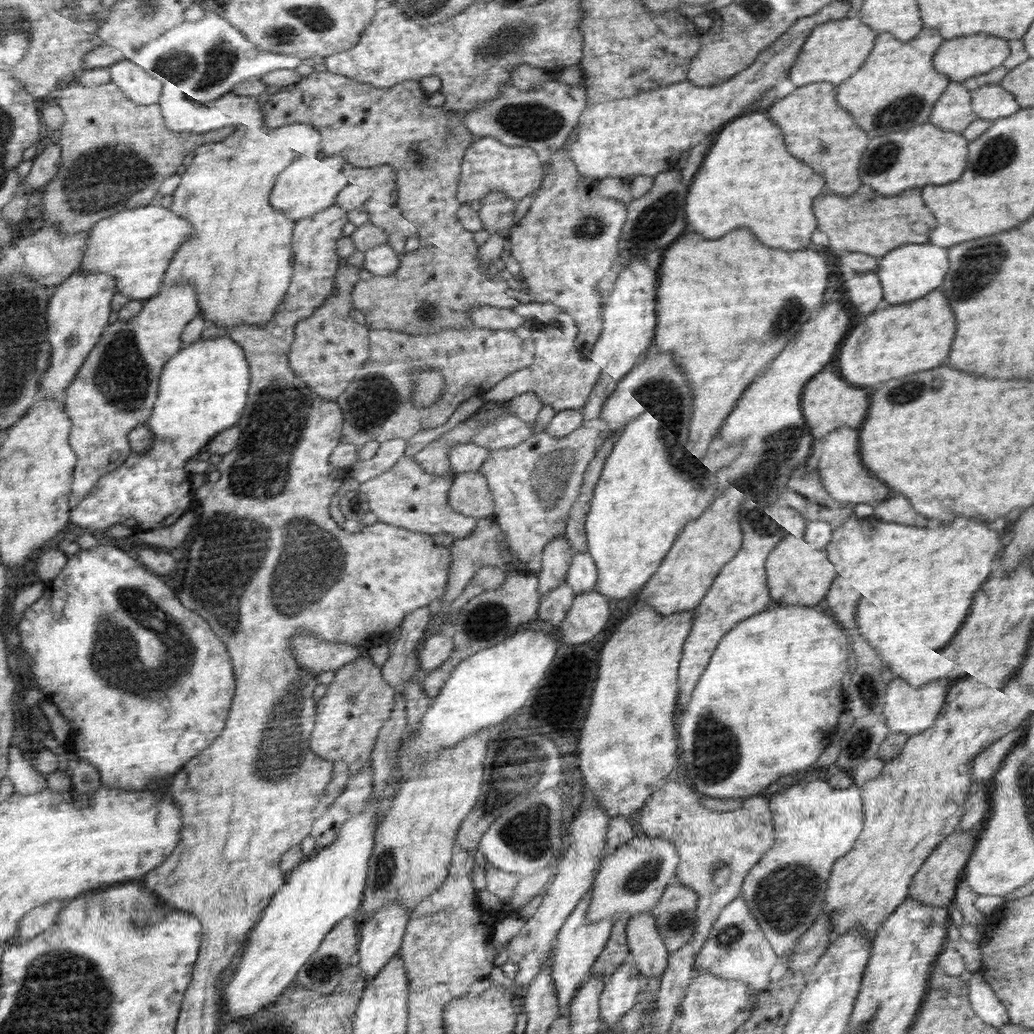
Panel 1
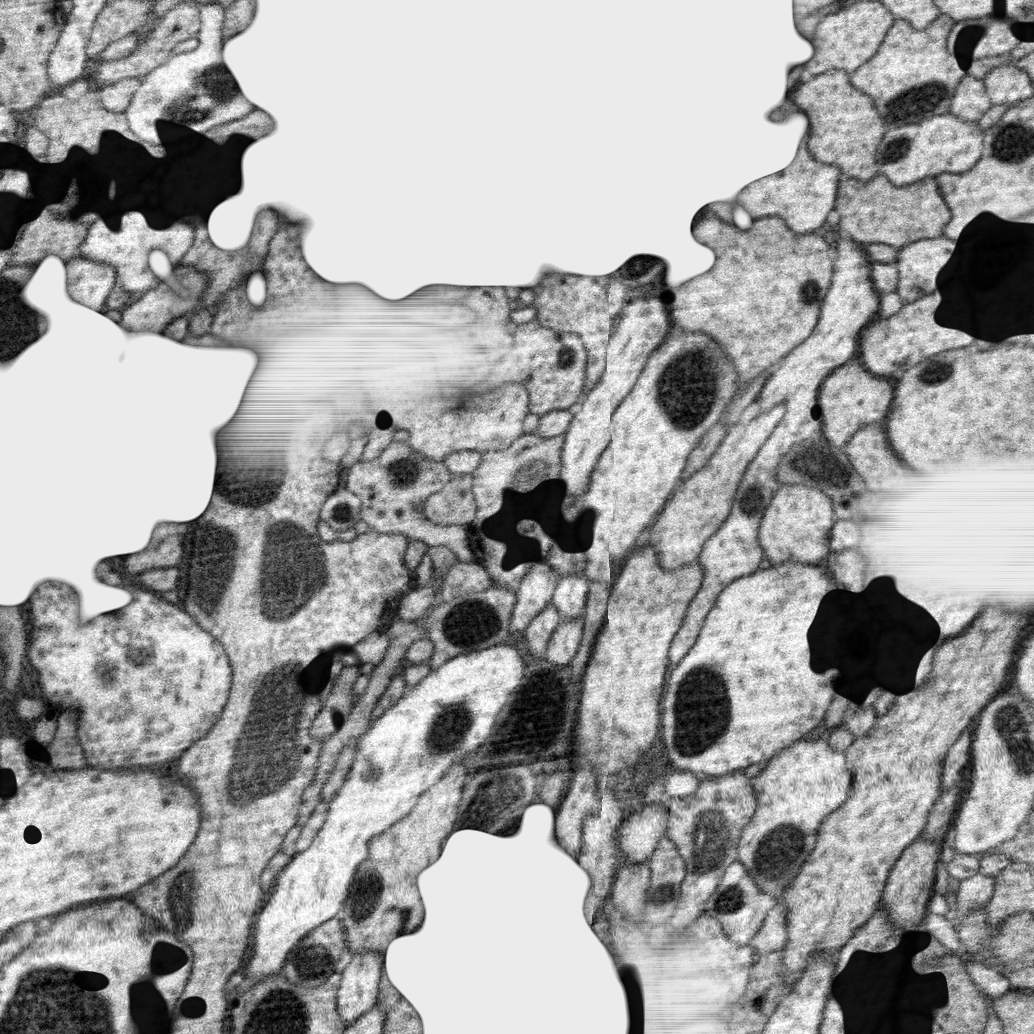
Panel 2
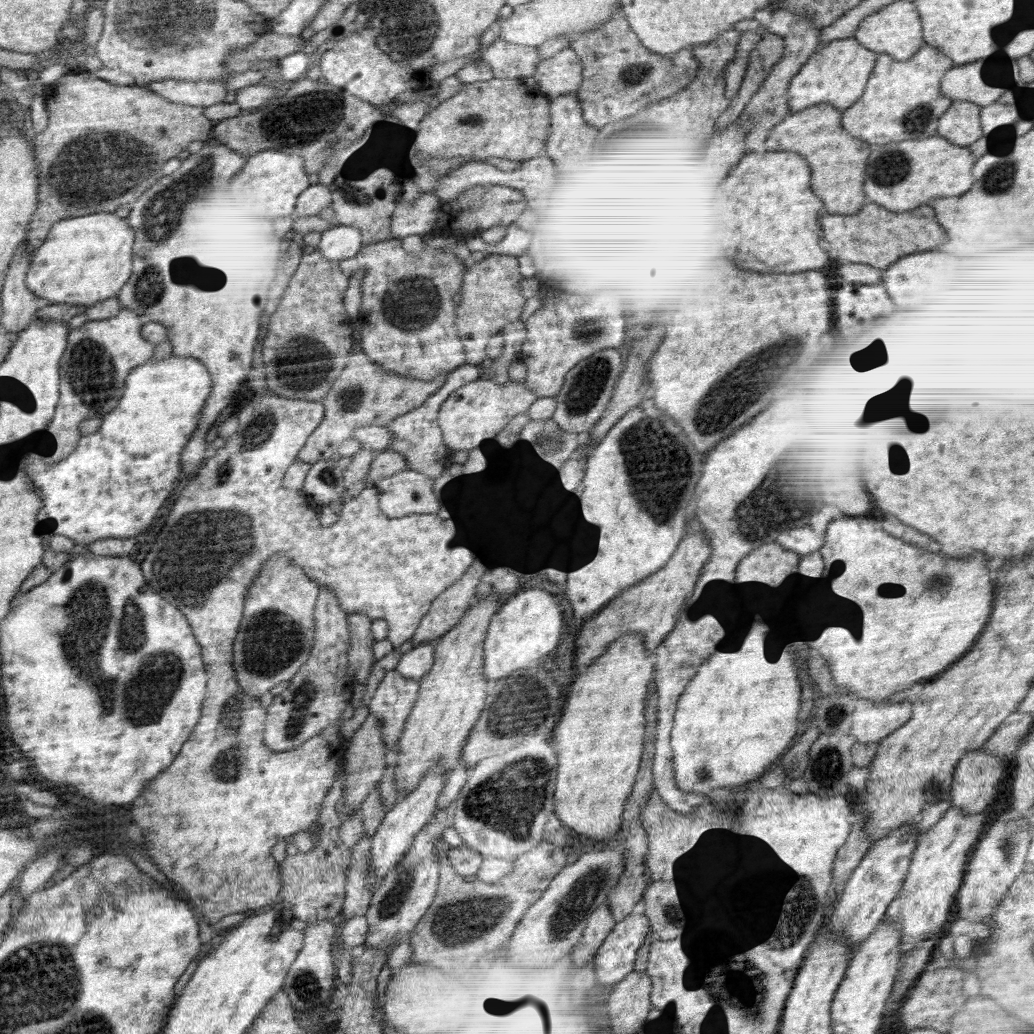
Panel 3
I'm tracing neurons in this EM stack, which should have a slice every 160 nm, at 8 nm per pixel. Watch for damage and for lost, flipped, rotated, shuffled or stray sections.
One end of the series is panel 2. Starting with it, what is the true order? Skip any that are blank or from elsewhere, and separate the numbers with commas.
2, 1, 3

